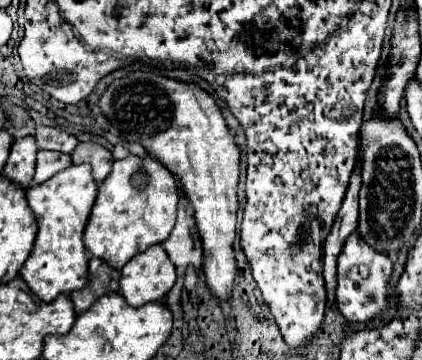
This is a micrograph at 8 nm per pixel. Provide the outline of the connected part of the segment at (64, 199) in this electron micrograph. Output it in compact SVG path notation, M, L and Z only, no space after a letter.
M90 164L68 166L44 184L34 184L26 190L28 204L38 220L38 236L30 258L24 262L20 276L28 288L44 302L54 300L58 294L70 294L86 286L88 280L88 250L82 242L84 228L98 194L96 180L92 178Z

